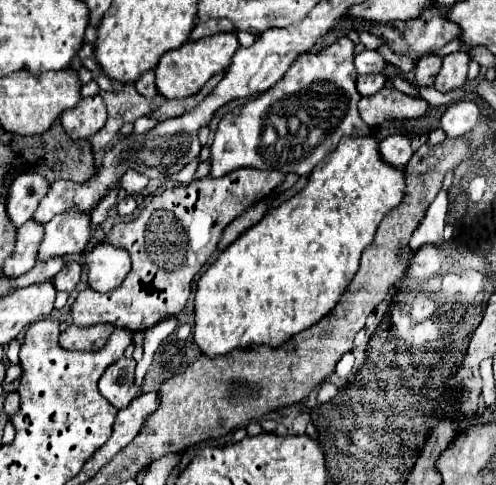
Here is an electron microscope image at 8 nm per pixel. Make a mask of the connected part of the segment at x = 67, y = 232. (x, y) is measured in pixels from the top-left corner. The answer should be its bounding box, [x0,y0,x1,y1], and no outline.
[38,210,90,260]

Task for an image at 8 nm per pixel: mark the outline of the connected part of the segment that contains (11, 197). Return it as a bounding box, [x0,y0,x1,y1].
[6,174,48,228]

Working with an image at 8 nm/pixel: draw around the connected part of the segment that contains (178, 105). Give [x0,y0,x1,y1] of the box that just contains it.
[154,72,226,120]

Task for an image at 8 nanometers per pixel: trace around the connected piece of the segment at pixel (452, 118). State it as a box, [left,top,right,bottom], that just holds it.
[440,102,480,138]

